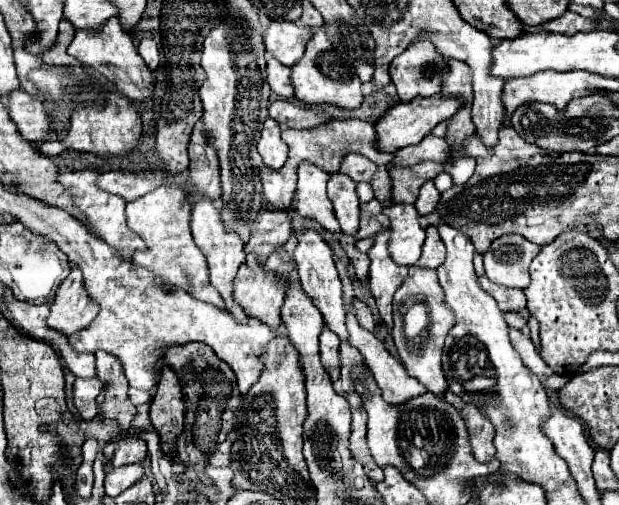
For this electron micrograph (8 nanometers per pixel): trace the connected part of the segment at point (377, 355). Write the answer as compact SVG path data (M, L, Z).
M334 256L334 262L336 262L336 268L338 268L340 280L342 280L342 292L344 292L344 296L342 296L342 298L344 298L344 310L346 310L348 344L350 344L352 348L356 348L356 350L362 354L362 358L364 358L364 362L366 362L368 370L372 372L372 376L374 376L374 380L376 380L378 388L382 390L382 398L384 398L386 402L390 402L390 404L402 404L402 402L406 402L406 400L410 400L410 398L414 398L414 396L418 396L418 394L424 394L424 392L426 392L426 386L422 386L416 378L408 376L408 374L406 374L406 368L404 368L396 358L392 358L392 356L390 356L390 352L384 348L384 344L382 344L382 342L380 342L372 332L364 330L364 328L358 324L358 320L354 318L354 310L352 310L354 286L352 286L352 280L350 280L350 276L348 276L346 262L344 262L344 260L340 260L338 256Z

